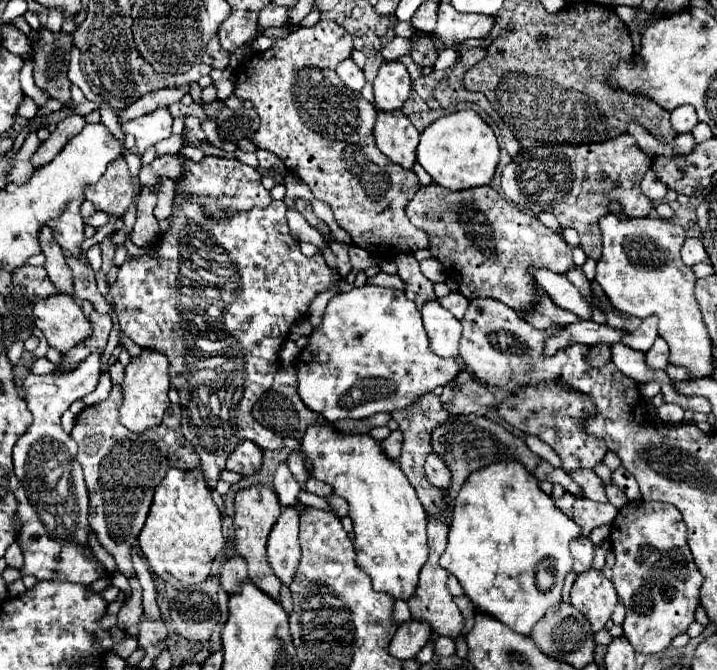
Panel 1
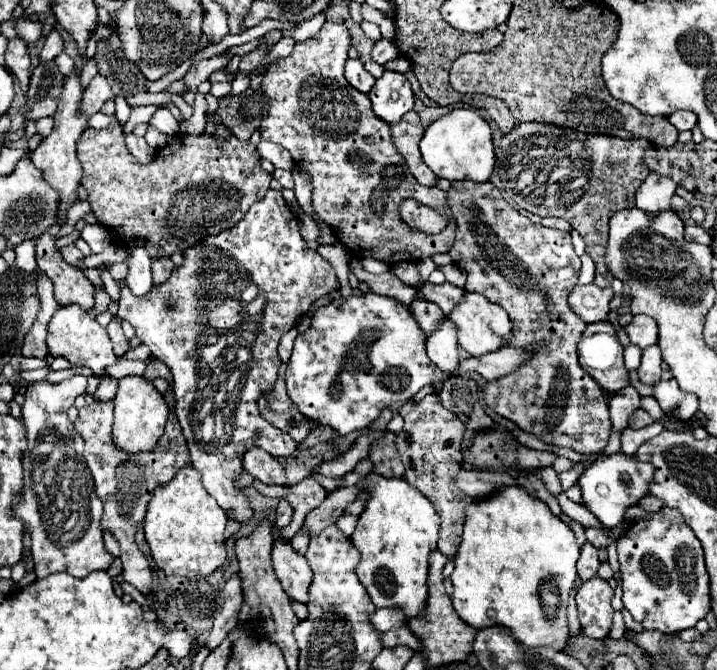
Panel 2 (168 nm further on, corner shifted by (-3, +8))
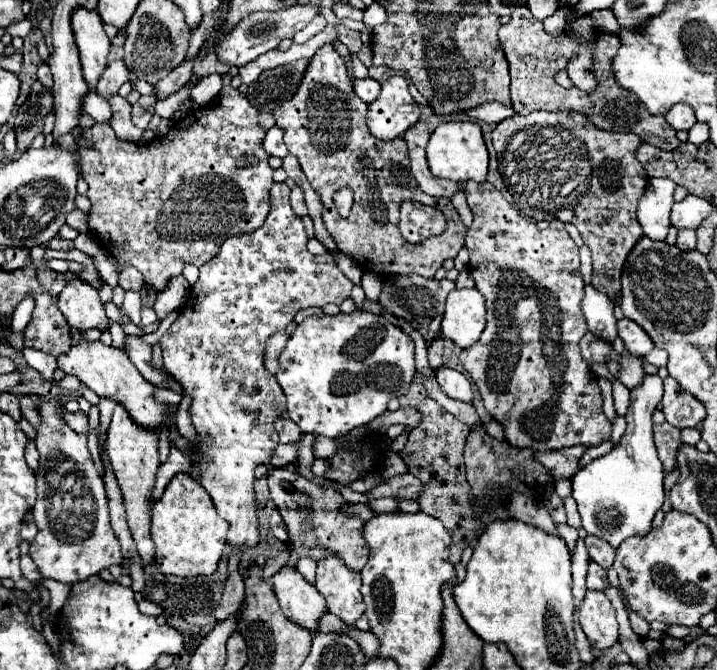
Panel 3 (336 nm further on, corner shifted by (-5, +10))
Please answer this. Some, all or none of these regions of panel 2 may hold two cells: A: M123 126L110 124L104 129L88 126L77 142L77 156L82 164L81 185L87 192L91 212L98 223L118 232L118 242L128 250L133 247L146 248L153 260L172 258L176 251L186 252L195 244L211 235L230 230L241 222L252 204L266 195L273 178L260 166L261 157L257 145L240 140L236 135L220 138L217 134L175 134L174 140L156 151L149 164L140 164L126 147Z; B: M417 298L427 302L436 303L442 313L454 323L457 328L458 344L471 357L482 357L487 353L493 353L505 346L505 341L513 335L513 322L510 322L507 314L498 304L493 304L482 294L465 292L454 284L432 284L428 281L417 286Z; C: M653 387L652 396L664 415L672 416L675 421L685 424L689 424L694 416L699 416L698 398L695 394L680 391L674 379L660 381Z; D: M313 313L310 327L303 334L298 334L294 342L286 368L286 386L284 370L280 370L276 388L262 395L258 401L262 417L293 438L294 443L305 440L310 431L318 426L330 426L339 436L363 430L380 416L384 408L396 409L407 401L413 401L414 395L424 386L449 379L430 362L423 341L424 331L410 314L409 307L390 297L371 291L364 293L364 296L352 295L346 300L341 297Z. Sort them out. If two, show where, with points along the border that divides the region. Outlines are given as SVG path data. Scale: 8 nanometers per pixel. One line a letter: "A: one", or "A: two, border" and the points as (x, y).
A: one
B: two, border (465, 292), (457, 304), (447, 315)
C: one
D: two, border (286, 386), (287, 397), (291, 403), (303, 417), (315, 426)

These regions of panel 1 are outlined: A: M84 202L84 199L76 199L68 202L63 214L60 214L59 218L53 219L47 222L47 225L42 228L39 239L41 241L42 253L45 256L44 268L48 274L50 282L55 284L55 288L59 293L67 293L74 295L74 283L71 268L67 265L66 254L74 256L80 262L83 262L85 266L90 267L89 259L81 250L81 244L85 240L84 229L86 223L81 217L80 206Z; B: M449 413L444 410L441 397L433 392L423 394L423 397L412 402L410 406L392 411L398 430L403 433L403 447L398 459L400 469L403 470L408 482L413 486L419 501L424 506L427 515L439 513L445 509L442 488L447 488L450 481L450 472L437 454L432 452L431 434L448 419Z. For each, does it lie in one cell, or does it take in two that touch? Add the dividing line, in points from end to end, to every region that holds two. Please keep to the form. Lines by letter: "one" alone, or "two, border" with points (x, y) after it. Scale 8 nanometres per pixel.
A: two, border (47, 224), (54, 240), (65, 254)
B: two, border (431, 451), (424, 459), (424, 476), (433, 485), (441, 489)

